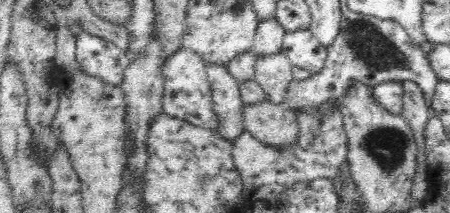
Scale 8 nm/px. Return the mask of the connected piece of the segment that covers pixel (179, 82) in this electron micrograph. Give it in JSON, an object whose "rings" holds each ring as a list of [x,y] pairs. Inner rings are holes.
{"rings":[[[182,48],[182,50],[174,52],[174,56],[168,56],[166,64],[162,66],[165,84],[163,87],[163,102],[161,104],[166,114],[186,120],[186,122],[194,124],[197,127],[204,127],[215,132],[220,122],[213,111],[214,103],[211,106],[211,91],[210,84],[208,83],[207,68],[208,66],[200,59],[200,56],[187,48]],[[178,94],[202,94],[200,104],[204,106],[204,102],[206,102],[206,114],[190,114],[190,112],[184,112],[184,104],[186,102],[178,102],[176,100]],[[194,116],[200,116],[200,118],[194,118]]]}

